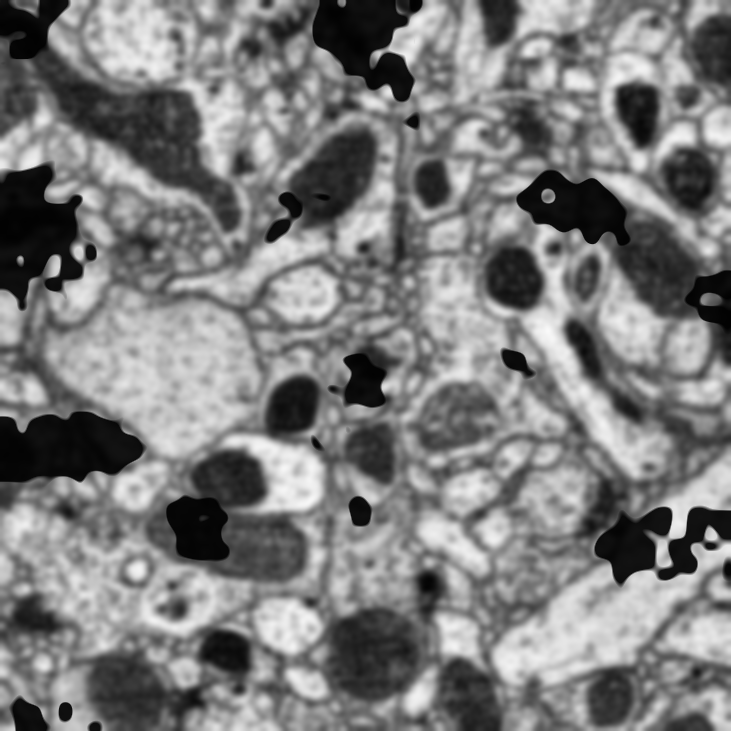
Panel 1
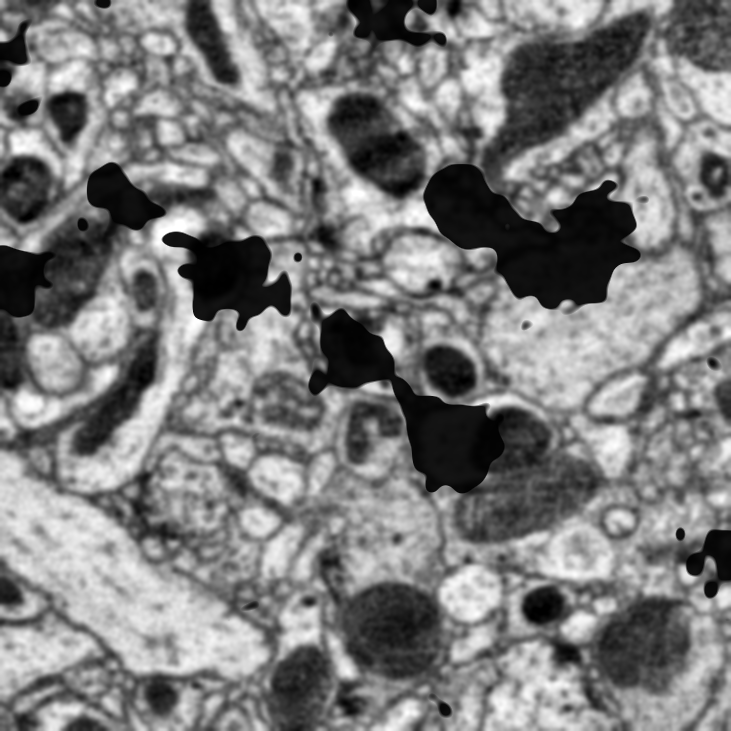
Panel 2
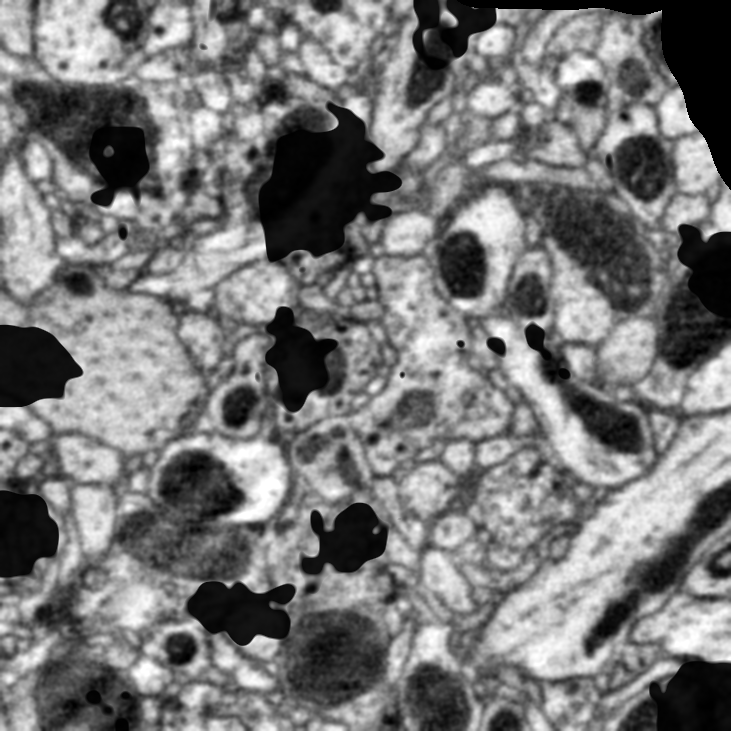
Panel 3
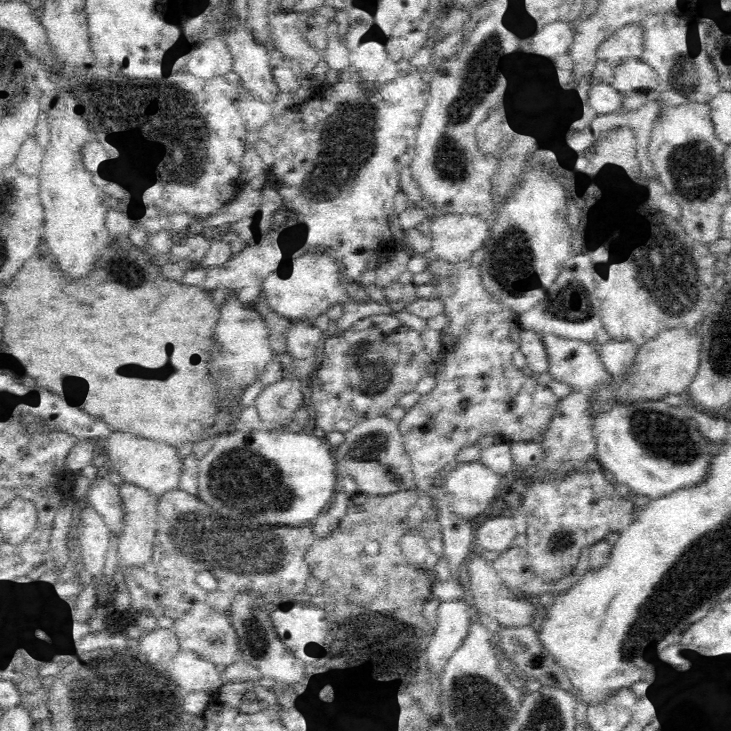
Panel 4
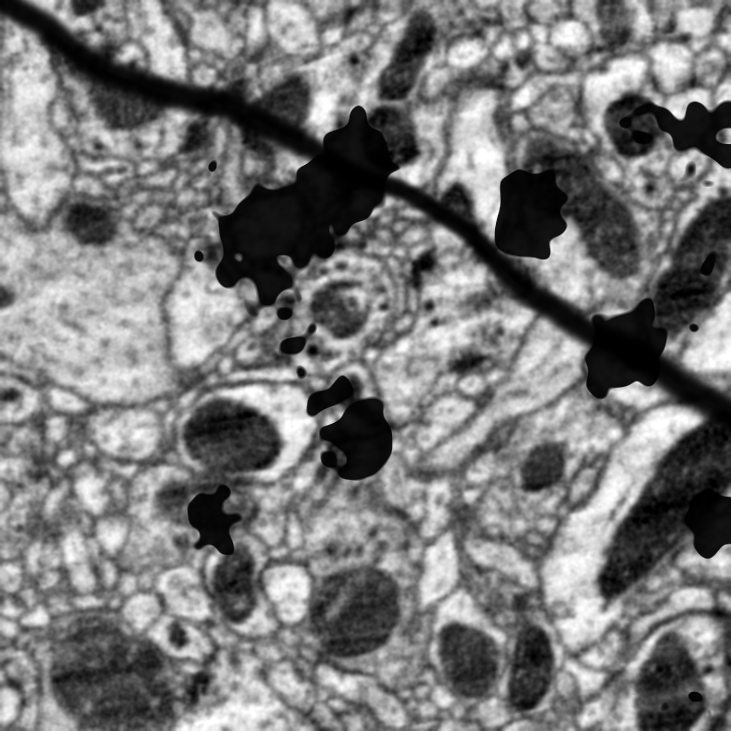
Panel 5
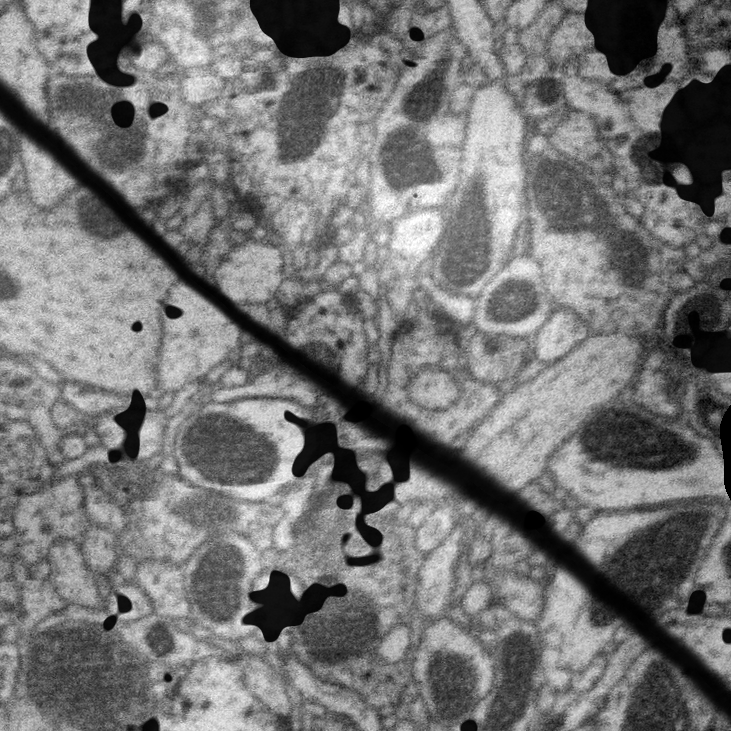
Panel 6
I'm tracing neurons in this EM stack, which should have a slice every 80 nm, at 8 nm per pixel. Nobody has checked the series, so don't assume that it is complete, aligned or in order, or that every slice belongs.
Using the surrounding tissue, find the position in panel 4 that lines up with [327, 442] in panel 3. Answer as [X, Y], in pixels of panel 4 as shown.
[371, 441]

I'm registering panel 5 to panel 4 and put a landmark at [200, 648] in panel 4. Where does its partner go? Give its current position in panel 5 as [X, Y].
[182, 614]

